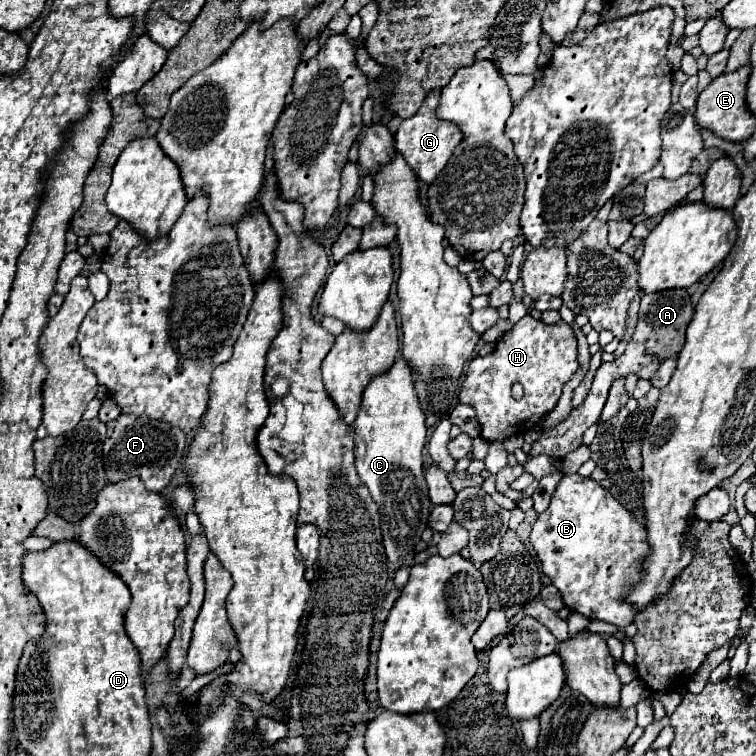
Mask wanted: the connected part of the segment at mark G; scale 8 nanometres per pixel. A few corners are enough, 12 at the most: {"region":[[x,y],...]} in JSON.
{"region":[[440,91],[398,127],[394,147],[432,183],[462,141],[436,117]]}

